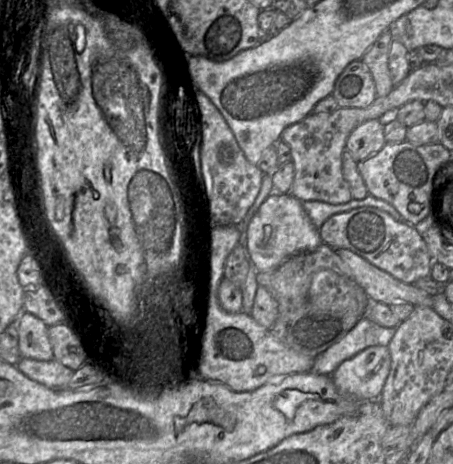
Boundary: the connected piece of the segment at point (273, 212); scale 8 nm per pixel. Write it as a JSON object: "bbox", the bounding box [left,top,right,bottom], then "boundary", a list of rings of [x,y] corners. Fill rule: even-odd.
{"bbox":[247,192,322,272],"boundary":[[[273,192],[262,203],[247,227],[247,249],[258,272],[270,271],[298,253],[316,249],[322,243],[303,203],[291,194]]]}

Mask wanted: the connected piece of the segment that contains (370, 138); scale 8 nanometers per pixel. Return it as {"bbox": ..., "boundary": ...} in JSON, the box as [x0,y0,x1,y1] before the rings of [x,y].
{"bbox":[345,119,385,162],"boundary":[[[372,119],[358,125],[349,134],[345,149],[356,162],[379,152],[385,145],[384,120]]]}

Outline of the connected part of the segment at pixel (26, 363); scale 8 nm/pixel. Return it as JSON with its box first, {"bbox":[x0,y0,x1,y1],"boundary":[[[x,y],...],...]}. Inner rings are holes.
{"bbox":[16,358,75,388],"boundary":[[[21,358],[16,367],[26,377],[47,388],[66,385],[75,373],[55,359],[39,361],[30,358]]]}

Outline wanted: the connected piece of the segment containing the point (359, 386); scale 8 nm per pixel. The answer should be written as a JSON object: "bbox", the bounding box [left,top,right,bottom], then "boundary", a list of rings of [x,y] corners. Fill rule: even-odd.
{"bbox":[331,346,391,400],"boundary":[[[371,346],[342,362],[331,374],[337,389],[360,400],[379,400],[391,367],[387,346]]]}

